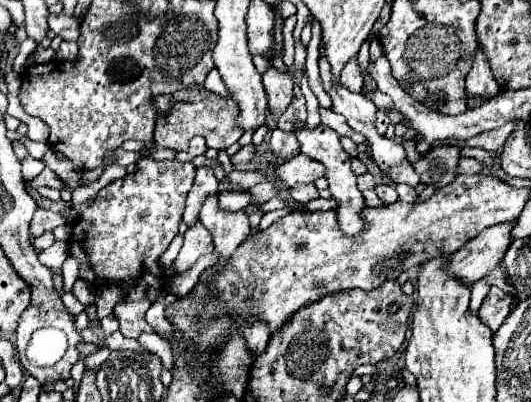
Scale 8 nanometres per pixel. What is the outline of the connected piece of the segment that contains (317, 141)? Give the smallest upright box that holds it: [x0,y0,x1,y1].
[293,121,365,235]

